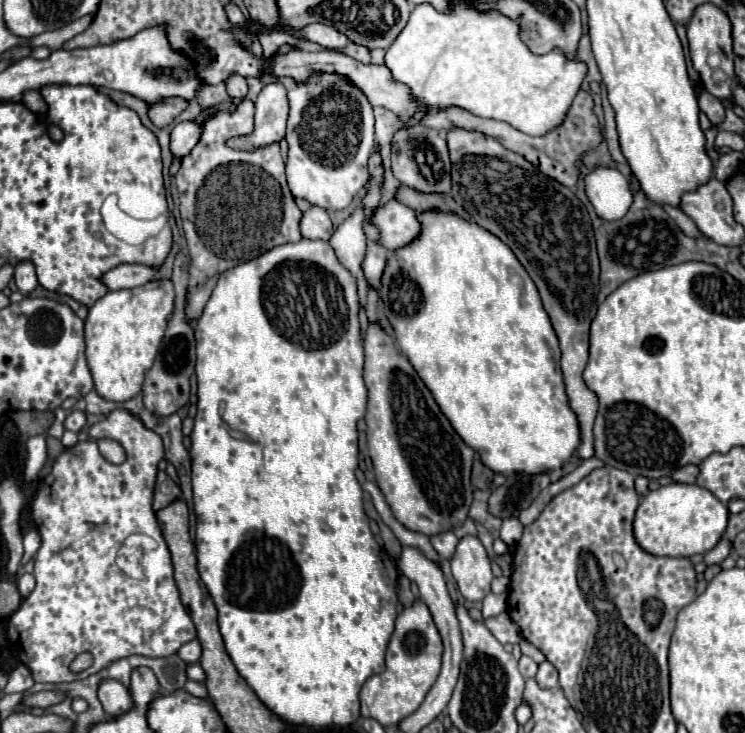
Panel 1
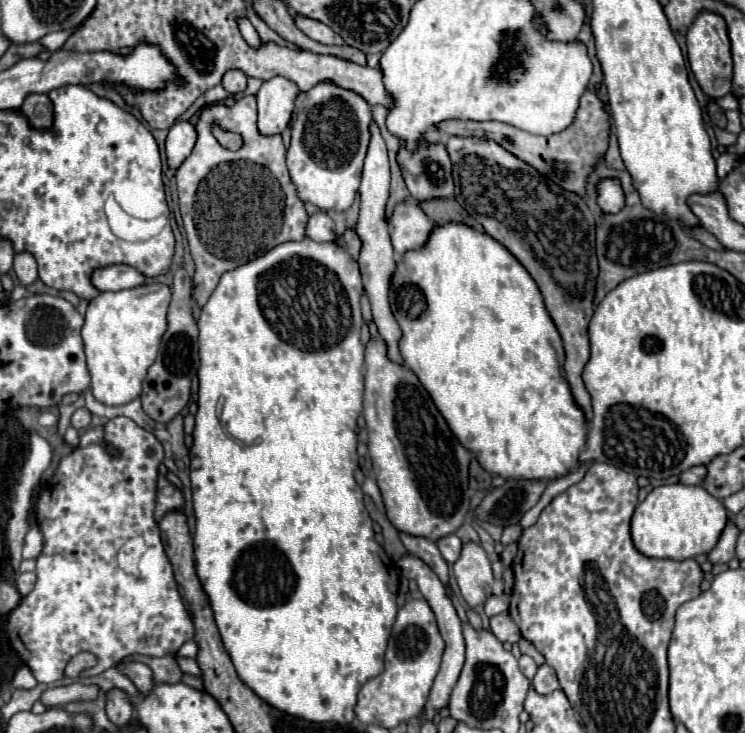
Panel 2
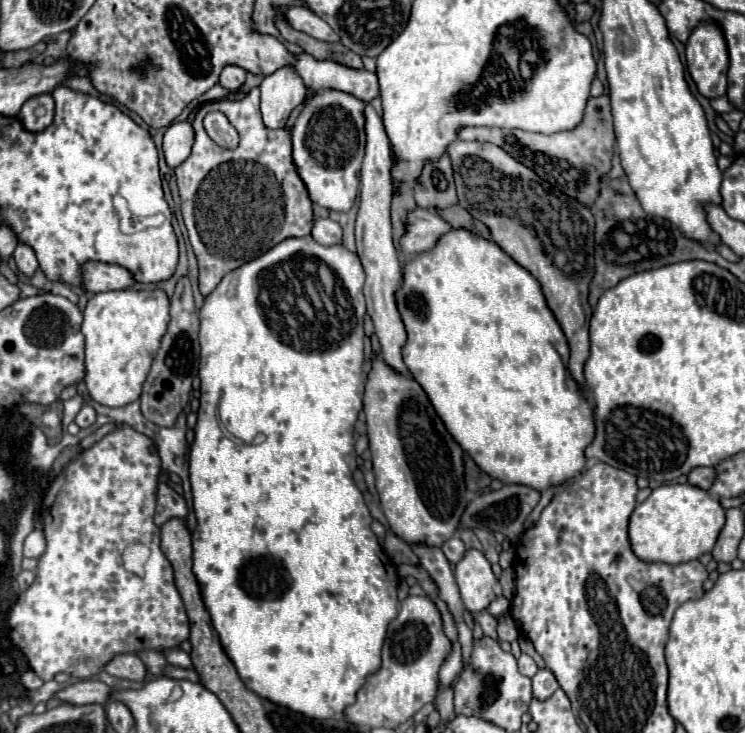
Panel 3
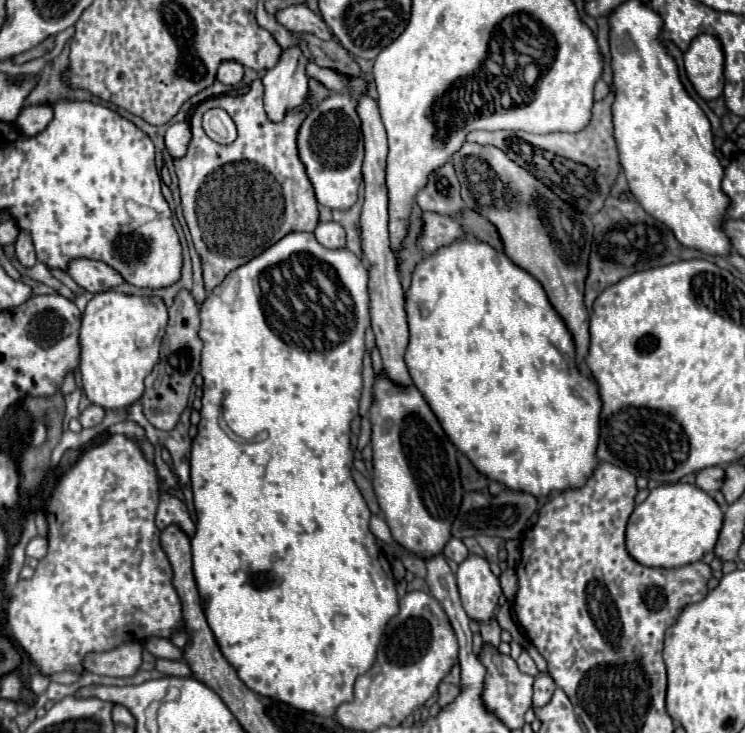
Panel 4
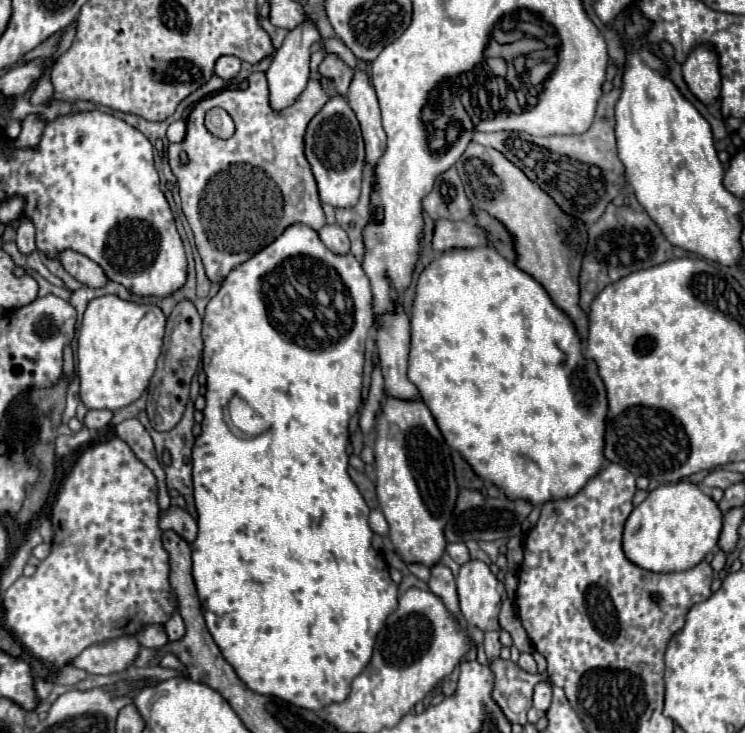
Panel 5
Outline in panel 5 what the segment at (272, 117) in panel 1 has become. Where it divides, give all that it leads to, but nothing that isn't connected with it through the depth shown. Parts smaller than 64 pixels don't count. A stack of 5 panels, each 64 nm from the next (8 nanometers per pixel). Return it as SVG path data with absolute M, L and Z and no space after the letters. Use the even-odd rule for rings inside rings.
M308 16L300 26L296 26L294 30L288 32L284 44L274 52L274 60L266 72L268 88L270 88L270 104L274 110L282 110L282 108L294 104L294 100L306 88L306 82L310 78L310 48L320 40L322 40L322 36L320 36L316 20L312 20ZM212 108L206 116L206 128L220 136L220 138L230 138L234 134L235 126L232 118L222 108Z

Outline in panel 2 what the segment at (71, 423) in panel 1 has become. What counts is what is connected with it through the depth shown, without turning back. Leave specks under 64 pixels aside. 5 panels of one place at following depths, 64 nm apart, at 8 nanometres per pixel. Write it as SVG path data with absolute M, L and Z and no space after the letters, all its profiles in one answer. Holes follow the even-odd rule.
M78 408L72 416L72 426L76 430L86 430L90 426L90 420L92 420L92 414L88 408Z

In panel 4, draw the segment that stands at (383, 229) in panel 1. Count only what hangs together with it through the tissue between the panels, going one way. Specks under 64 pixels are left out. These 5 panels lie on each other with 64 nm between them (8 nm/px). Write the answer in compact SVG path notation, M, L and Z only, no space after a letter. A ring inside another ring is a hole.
M424 212L424 232L418 240L420 248L424 252L436 252L442 246L452 244L454 240L464 238L466 232L462 230L462 224L456 218L440 216L434 212Z

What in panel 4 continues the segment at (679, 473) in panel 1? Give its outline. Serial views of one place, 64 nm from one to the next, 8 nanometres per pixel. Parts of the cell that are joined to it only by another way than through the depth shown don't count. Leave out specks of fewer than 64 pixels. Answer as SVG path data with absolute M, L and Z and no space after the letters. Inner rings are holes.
M706 468L704 472L698 472L696 484L706 492L716 492L722 488L724 476L724 468Z

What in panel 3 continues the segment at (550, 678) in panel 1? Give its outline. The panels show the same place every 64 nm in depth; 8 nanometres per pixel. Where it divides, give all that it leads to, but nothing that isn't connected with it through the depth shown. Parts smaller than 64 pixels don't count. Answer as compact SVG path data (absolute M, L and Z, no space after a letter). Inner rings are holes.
M542 668L532 678L532 688L534 688L536 700L546 700L554 694L554 690L558 690L558 682L556 682L554 674L548 668Z

